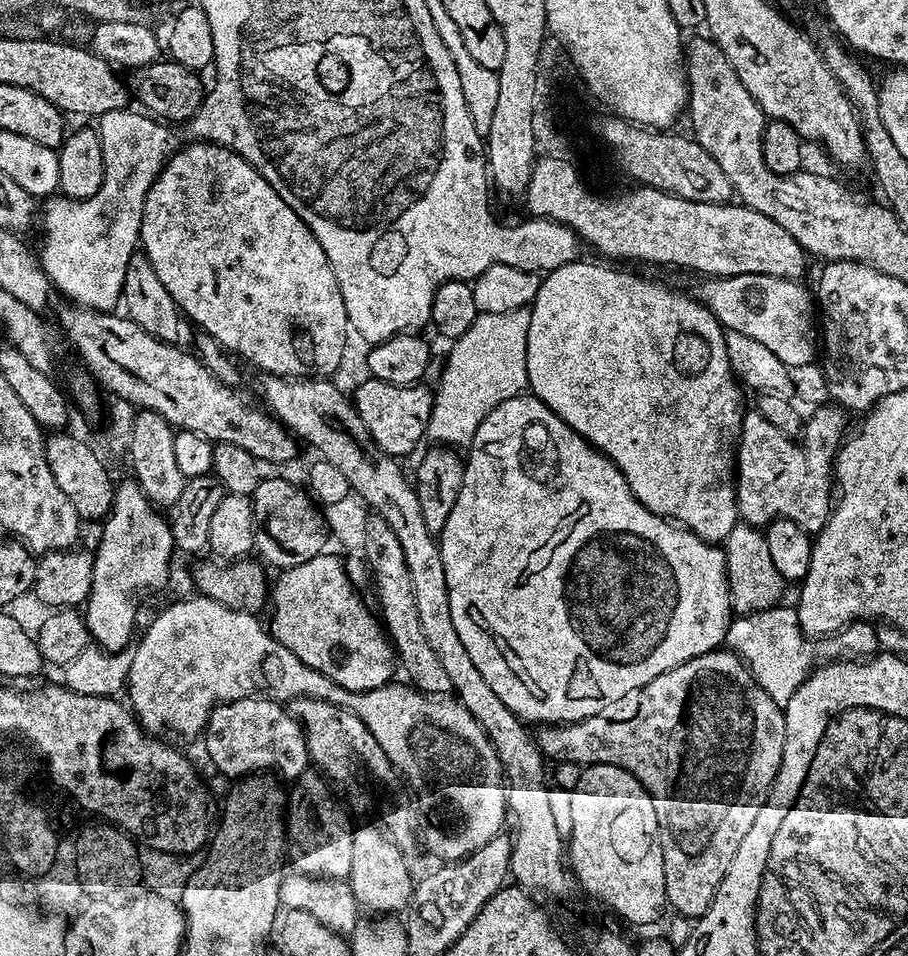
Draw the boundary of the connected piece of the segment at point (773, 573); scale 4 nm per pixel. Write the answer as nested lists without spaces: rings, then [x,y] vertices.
[[[737,522],[734,530],[730,530],[730,534],[722,541],[722,547],[728,567],[728,589],[730,590],[733,609],[737,613],[747,614],[777,607],[781,603],[780,595],[786,588],[786,582],[780,577],[777,568],[774,567],[774,561],[770,558],[770,546],[766,546],[764,532],[759,527]]]

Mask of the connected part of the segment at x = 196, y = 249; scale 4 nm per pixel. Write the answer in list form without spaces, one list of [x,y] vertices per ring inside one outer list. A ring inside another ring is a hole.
[[[188,142],[188,145],[183,148],[184,145],[173,152],[152,184],[152,189],[148,191],[140,227],[142,251],[150,258],[162,286],[166,286],[170,298],[174,298],[181,313],[193,325],[197,324],[195,326],[197,329],[209,332],[220,343],[221,348],[232,354],[237,352],[242,359],[249,360],[256,370],[272,372],[275,376],[331,377],[333,375],[331,372],[339,366],[340,359],[344,356],[344,347],[348,344],[348,336],[350,337],[350,325],[332,263],[326,258],[318,238],[309,230],[306,222],[302,222],[302,218],[298,218],[298,214],[294,210],[290,210],[290,206],[286,206],[286,202],[282,202],[282,198],[274,190],[274,186],[270,186],[270,182],[266,182],[266,178],[262,178],[262,174],[258,174],[256,167],[250,162],[246,162],[238,153],[231,152],[229,148],[224,148],[221,144],[207,142]]]

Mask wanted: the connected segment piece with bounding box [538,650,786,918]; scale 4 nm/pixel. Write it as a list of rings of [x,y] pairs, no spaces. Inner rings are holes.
[[[731,650],[707,652],[698,658],[690,658],[690,662],[682,662],[682,666],[674,666],[666,670],[666,674],[658,674],[658,678],[646,682],[646,686],[630,693],[626,703],[613,704],[610,714],[575,720],[572,724],[544,726],[539,729],[539,732],[540,751],[549,761],[572,761],[581,766],[612,764],[616,768],[626,770],[648,791],[654,802],[654,814],[658,814],[660,819],[667,907],[673,908],[676,911],[675,915],[680,918],[699,918],[708,913],[708,907],[714,902],[722,878],[726,878],[726,870],[730,870],[730,862],[734,862],[734,854],[738,854],[738,846],[742,846],[742,838],[750,834],[750,826],[754,826],[754,818],[758,818],[758,810],[762,810],[762,806],[768,800],[768,793],[772,791],[772,783],[776,781],[776,775],[780,769],[786,742],[784,709],[774,702],[774,698],[770,698],[770,694],[766,694],[766,690],[762,690],[762,686],[758,686],[748,665]]]

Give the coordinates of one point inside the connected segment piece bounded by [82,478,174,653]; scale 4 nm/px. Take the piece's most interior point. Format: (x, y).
(135, 548)

